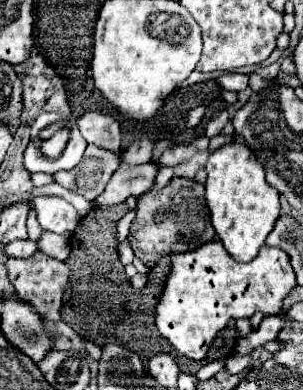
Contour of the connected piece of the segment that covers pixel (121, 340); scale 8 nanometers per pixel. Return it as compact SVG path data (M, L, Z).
M126 202L108 206L108 208L98 206L98 208L90 210L82 218L80 226L74 230L74 234L70 238L72 252L66 260L66 264L70 266L70 280L68 280L68 288L64 292L62 320L70 328L74 328L82 338L92 340L98 346L110 344L110 342L122 344L122 346L130 344L126 348L140 354L142 362L146 362L156 352L172 354L174 360L178 362L180 370L188 372L188 374L196 374L204 364L208 364L216 358L230 356L236 348L236 344L234 344L236 334L234 334L234 328L228 328L228 326L216 336L216 342L210 344L210 352L208 352L210 356L206 356L200 362L180 358L178 352L160 336L158 328L154 326L156 304L160 302L160 296L148 296L148 294L144 294L144 290L130 286L130 280L124 274L124 264L118 260L116 224L126 212L128 212Z

